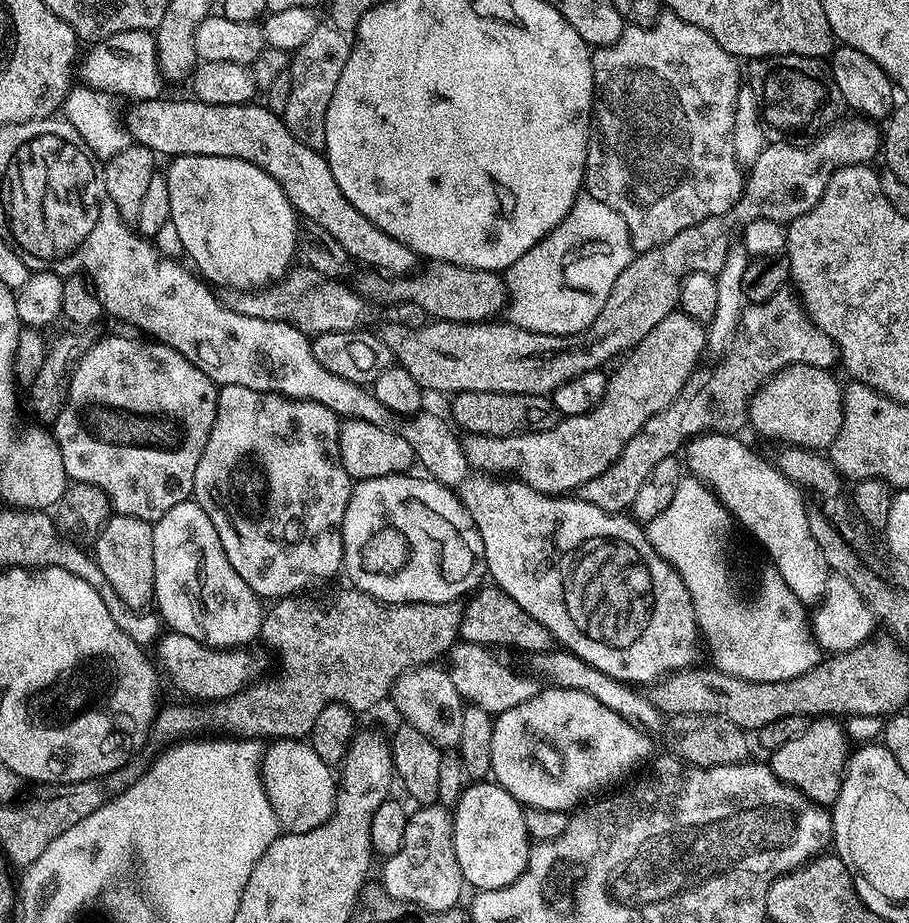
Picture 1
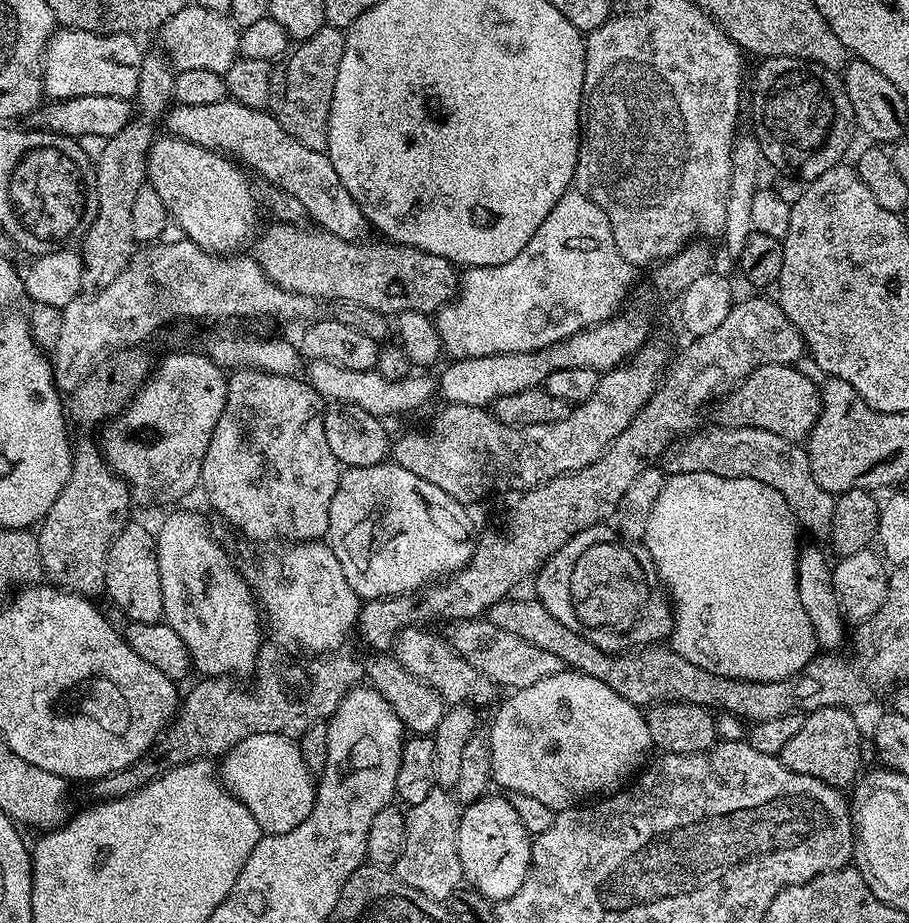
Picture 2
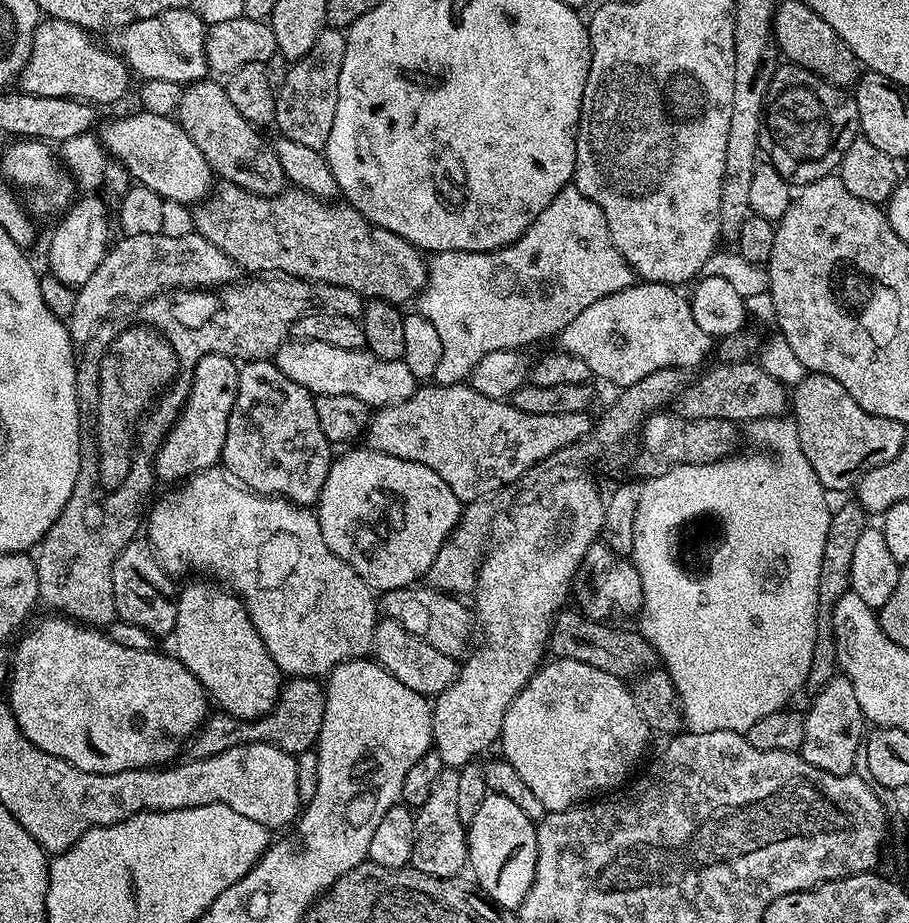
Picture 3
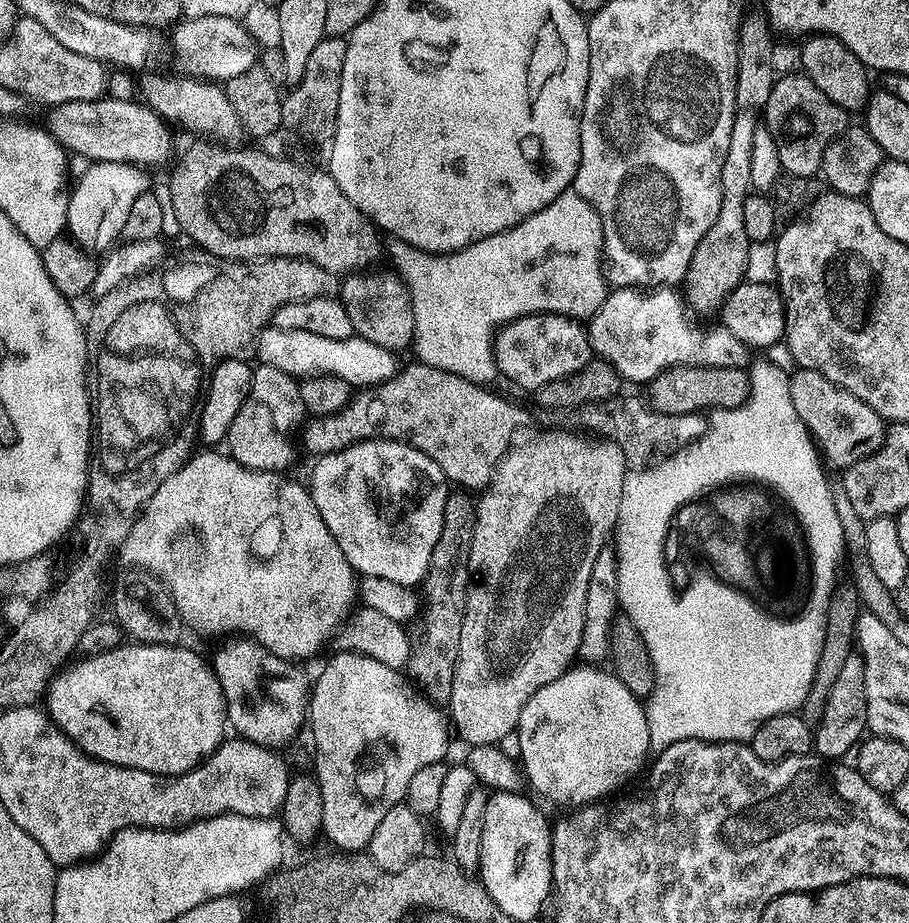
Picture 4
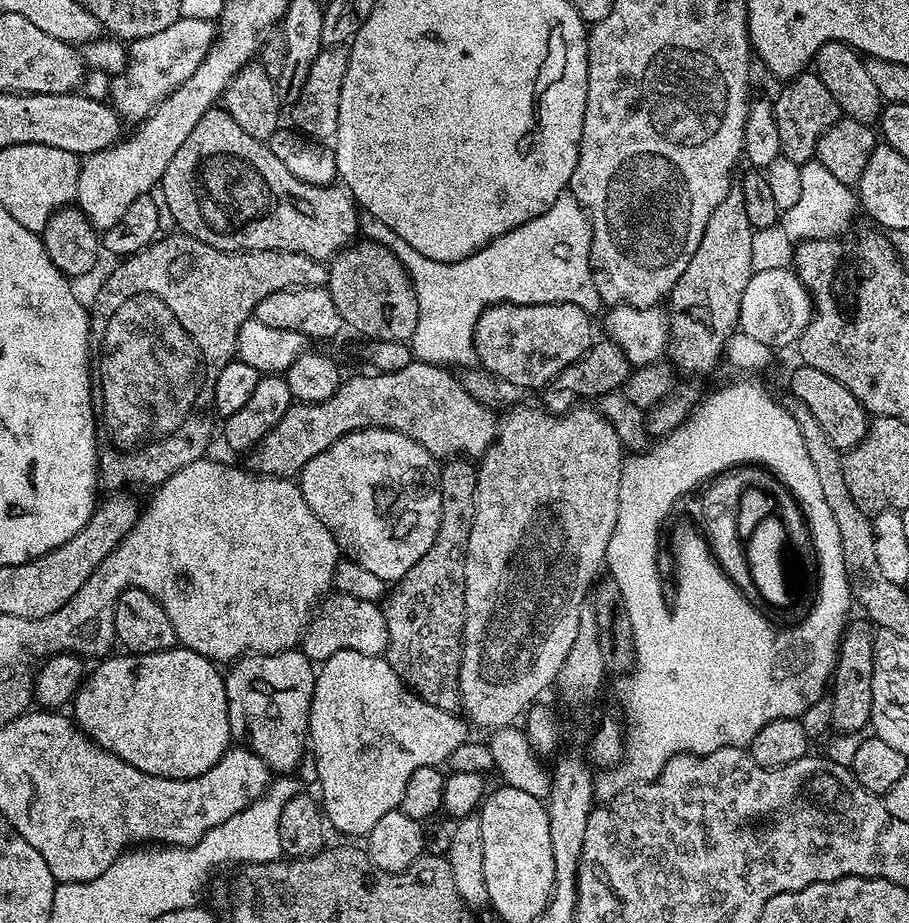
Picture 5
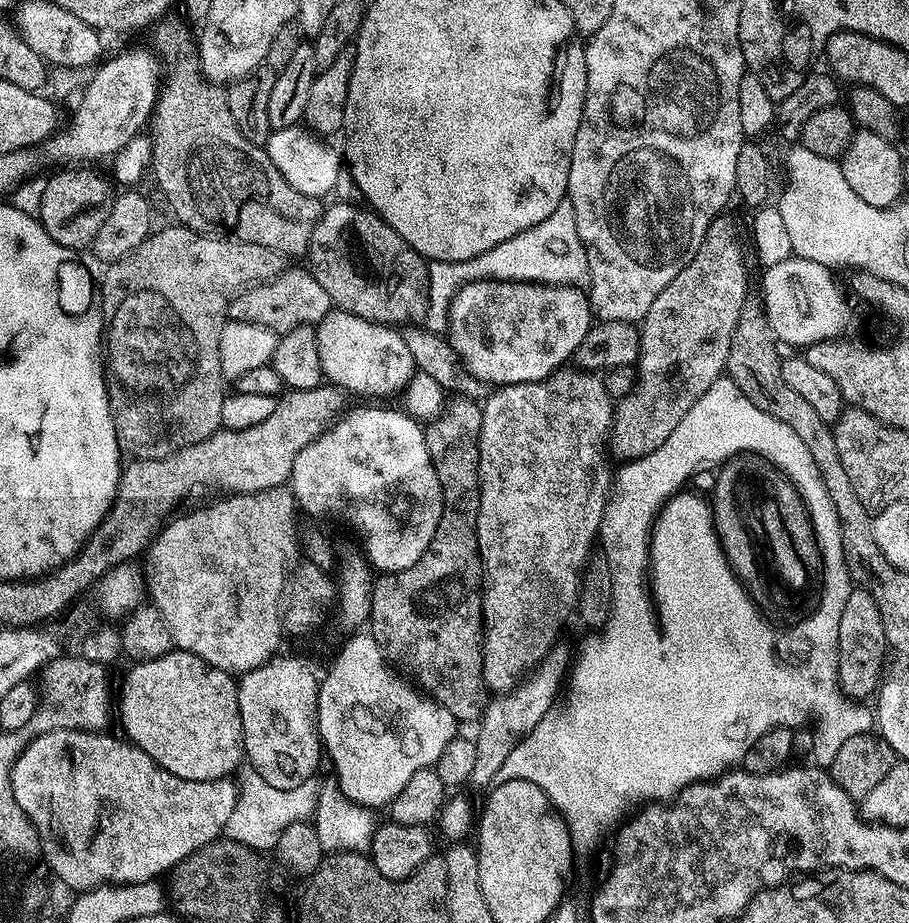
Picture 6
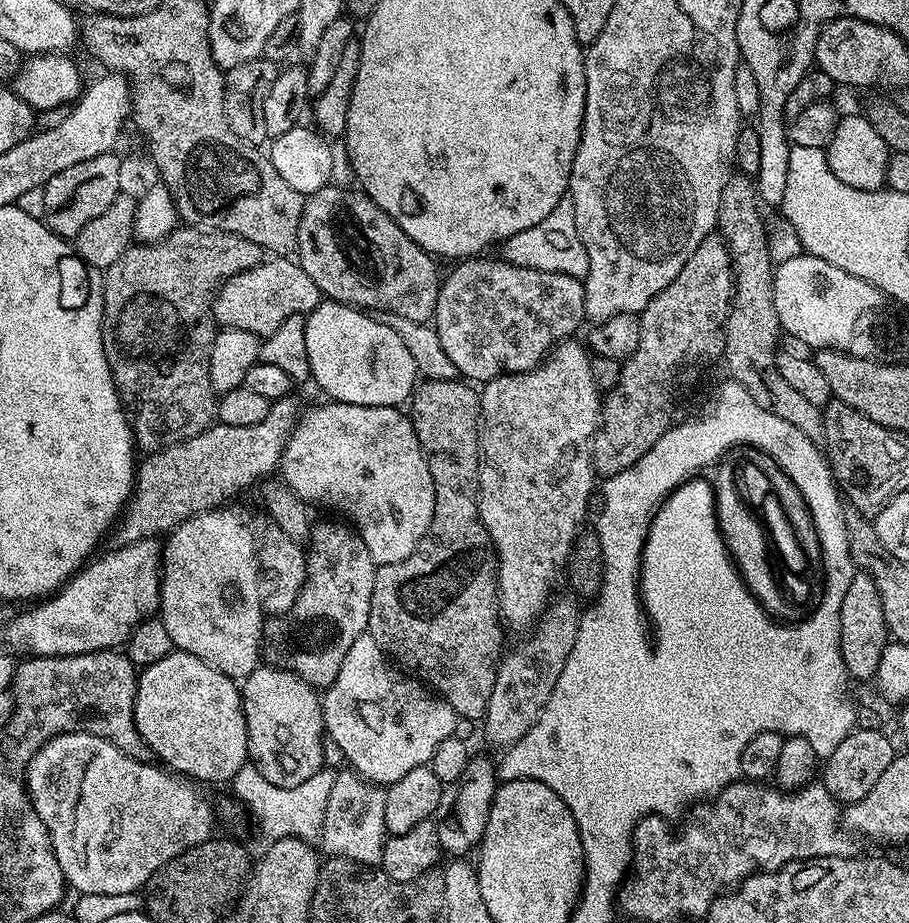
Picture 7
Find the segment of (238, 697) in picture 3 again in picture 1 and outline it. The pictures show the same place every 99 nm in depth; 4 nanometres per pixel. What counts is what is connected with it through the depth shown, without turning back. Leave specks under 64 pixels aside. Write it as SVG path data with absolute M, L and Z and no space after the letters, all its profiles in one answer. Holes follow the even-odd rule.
M195 499L183 500L166 510L166 514L152 524L152 537L154 608L171 631L189 635L213 649L240 650L243 644L259 637L256 611L262 607L261 597L250 590L250 586L242 582L238 570L230 566L214 522L210 522L206 510L202 510Z

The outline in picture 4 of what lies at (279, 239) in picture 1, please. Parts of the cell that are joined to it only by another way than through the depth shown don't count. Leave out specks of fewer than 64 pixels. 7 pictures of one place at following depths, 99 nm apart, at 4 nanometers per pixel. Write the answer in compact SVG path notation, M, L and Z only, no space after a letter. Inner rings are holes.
M101 98L90 102L66 102L57 104L53 109L50 133L58 143L69 153L85 156L90 162L126 163L151 170L155 164L164 164L172 152L172 136L168 133L169 125L161 119L152 108L143 102L118 101L111 98Z

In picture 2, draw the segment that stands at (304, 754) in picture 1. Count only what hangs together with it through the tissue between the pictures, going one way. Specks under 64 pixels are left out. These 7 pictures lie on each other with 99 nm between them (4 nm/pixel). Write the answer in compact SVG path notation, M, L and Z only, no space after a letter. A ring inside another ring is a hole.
M250 734L234 750L230 750L218 764L218 775L225 788L244 803L254 814L261 833L277 836L302 826L310 818L316 801L314 774L302 758L299 743L278 734Z

